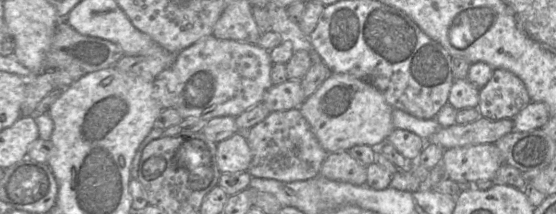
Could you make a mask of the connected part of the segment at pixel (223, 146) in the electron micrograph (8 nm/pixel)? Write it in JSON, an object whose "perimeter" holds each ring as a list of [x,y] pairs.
{"perimeter":[[[237,132],[217,143],[217,164],[221,173],[239,173],[248,170],[252,151],[245,133]]]}

